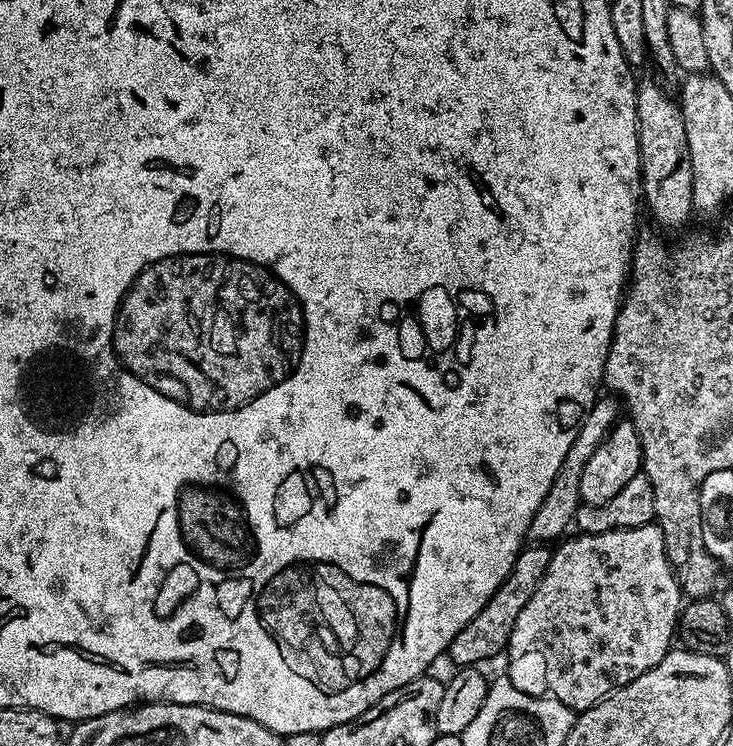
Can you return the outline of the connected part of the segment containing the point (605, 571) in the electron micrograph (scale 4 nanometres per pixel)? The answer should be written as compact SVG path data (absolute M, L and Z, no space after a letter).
M653 522L646 526L610 530L606 534L594 534L593 536L576 534L573 537L573 540L565 539L555 545L550 558L550 566L546 566L546 574L542 574L542 582L538 582L538 590L534 590L530 602L526 602L522 614L518 614L518 622L514 622L514 630L510 634L510 642L506 649L506 657L508 656L506 680L507 683L518 686L518 690L531 696L543 696L547 693L553 700L562 702L567 708L572 709L573 713L579 714L588 708L593 708L599 700L603 700L612 692L617 692L622 686L634 682L634 678L646 674L646 670L658 666L658 662L666 658L666 654L673 647L672 636L674 640L678 632L682 593L680 584L676 580L676 574L666 558L666 542L659 523Z

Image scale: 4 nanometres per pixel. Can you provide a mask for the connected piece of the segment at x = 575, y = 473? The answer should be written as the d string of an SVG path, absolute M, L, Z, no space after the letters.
M597 399L596 403L585 411L584 421L580 424L578 434L566 453L566 458L562 458L562 466L558 466L558 474L554 474L554 482L550 486L550 490L546 490L546 498L542 498L542 506L538 510L538 514L534 514L534 522L530 522L527 534L529 541L556 542L565 535L563 532L567 528L573 527L576 511L582 503L580 499L582 470L586 466L586 462L590 462L590 454L594 454L594 450L598 450L600 443L607 438L608 431L618 423L622 416L621 405L615 399L607 399Z

